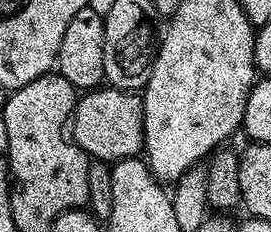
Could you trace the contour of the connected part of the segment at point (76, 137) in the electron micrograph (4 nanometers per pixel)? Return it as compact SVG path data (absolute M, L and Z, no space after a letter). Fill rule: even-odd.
M99 87L77 98L68 133L87 157L113 163L139 156L144 149L142 136L142 99L137 92L113 87Z

